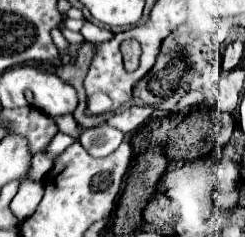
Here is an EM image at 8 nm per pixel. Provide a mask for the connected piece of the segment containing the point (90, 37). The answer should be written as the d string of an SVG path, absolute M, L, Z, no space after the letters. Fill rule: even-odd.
M86 23L86 25L82 27L82 35L86 37L86 41L110 41L110 39L114 37L112 31L100 29L100 27L94 25L94 23Z

